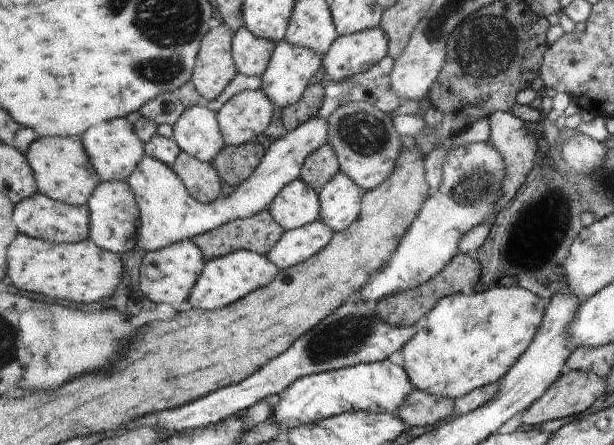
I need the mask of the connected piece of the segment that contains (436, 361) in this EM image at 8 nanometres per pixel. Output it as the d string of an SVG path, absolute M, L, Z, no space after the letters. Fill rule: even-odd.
M497 285L493 288L484 289L483 291L475 289L474 291L466 291L459 294L449 295L441 298L437 304L426 314L424 325L417 330L417 334L401 348L401 356L403 356L403 370L407 373L411 384L415 389L427 392L433 396L442 396L447 398L461 398L465 394L469 394L476 388L481 388L489 384L498 382L502 376L507 374L507 371L513 366L514 362L517 362L518 357L521 356L529 348L531 341L535 334L537 334L539 326L543 320L547 303L535 296L532 292L521 288L519 285Z

